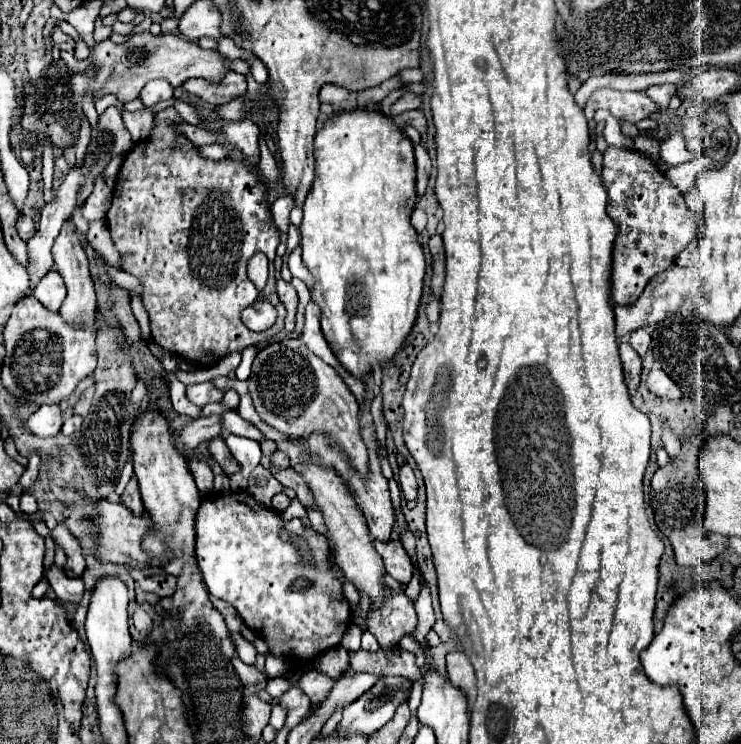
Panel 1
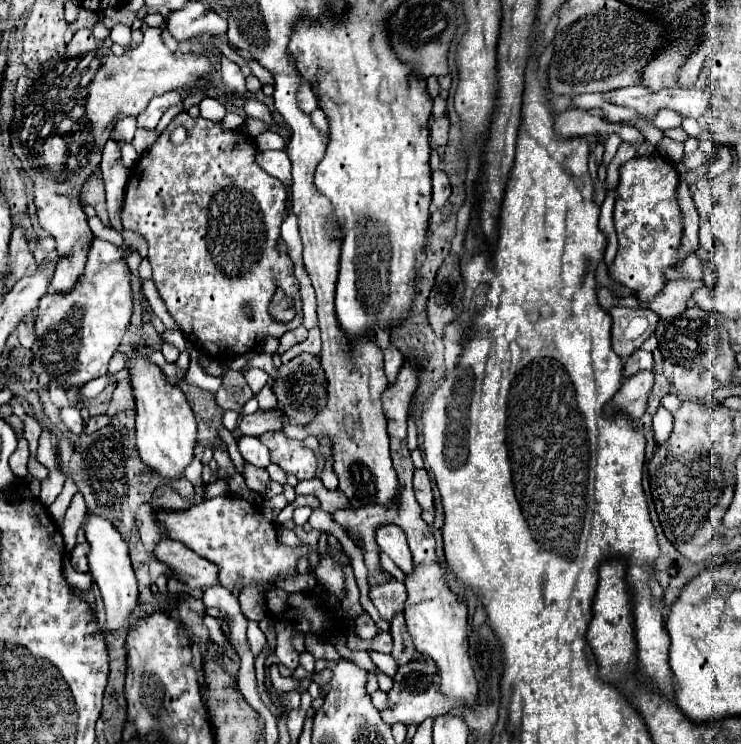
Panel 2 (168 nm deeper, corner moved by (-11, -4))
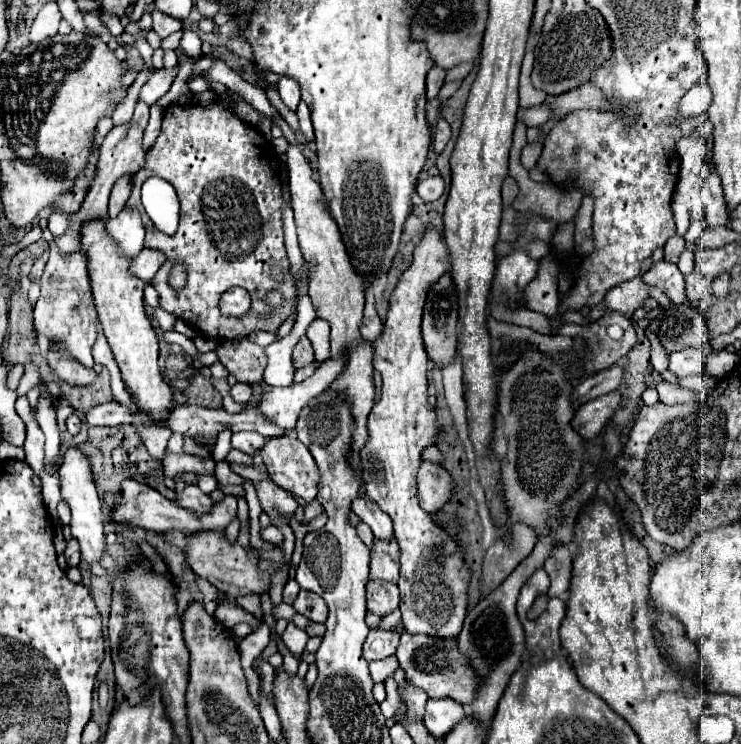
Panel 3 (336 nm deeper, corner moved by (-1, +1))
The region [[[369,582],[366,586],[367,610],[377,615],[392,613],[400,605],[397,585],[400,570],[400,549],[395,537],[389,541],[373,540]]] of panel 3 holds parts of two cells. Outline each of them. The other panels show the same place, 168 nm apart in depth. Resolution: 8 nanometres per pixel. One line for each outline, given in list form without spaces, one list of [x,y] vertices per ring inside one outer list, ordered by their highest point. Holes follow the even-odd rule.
[[[395,537],[389,541],[380,538],[373,540],[369,581],[387,581],[397,583],[400,570],[400,549]]]
[[[369,581],[366,586],[367,610],[377,615],[392,613],[400,605],[400,592],[397,583]]]

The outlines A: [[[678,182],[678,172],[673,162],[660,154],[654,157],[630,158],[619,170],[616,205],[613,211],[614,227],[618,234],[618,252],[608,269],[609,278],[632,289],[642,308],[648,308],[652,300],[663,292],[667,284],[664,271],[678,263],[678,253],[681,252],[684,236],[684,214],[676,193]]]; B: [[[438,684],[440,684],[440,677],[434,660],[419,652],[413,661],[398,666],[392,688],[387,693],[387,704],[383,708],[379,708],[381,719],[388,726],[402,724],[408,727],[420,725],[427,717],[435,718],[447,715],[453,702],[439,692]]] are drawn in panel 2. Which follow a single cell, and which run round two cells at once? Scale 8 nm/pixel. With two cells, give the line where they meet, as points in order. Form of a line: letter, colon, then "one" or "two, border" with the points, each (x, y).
A: one
B: one

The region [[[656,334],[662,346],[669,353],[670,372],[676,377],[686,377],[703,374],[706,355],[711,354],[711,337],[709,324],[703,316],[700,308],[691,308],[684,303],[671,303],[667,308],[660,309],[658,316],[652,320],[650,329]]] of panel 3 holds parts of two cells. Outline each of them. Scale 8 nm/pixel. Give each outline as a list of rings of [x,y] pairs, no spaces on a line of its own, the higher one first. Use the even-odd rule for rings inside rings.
[[[671,303],[667,308],[660,309],[649,330],[656,334],[668,353],[685,347],[700,349],[704,355],[711,354],[713,350],[709,324],[700,308]]]
[[[685,347],[669,353],[670,372],[676,377],[686,377],[696,374],[703,374],[706,355],[695,347]]]

